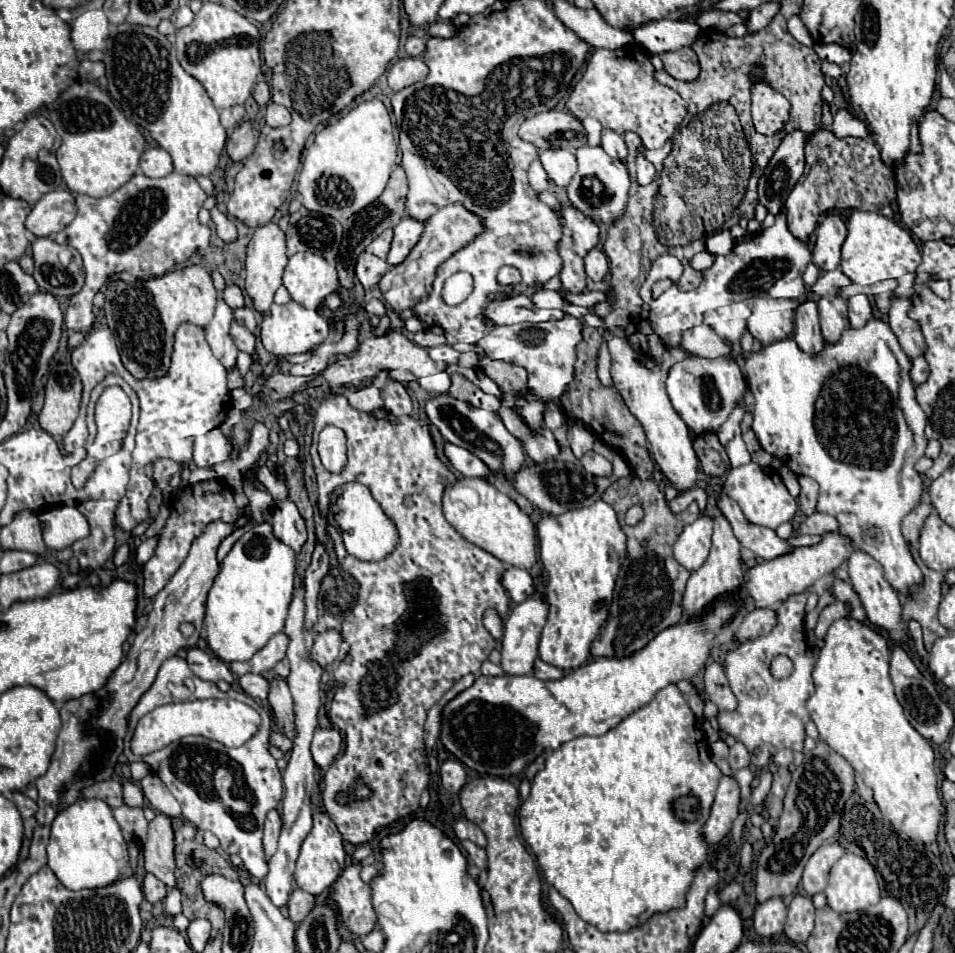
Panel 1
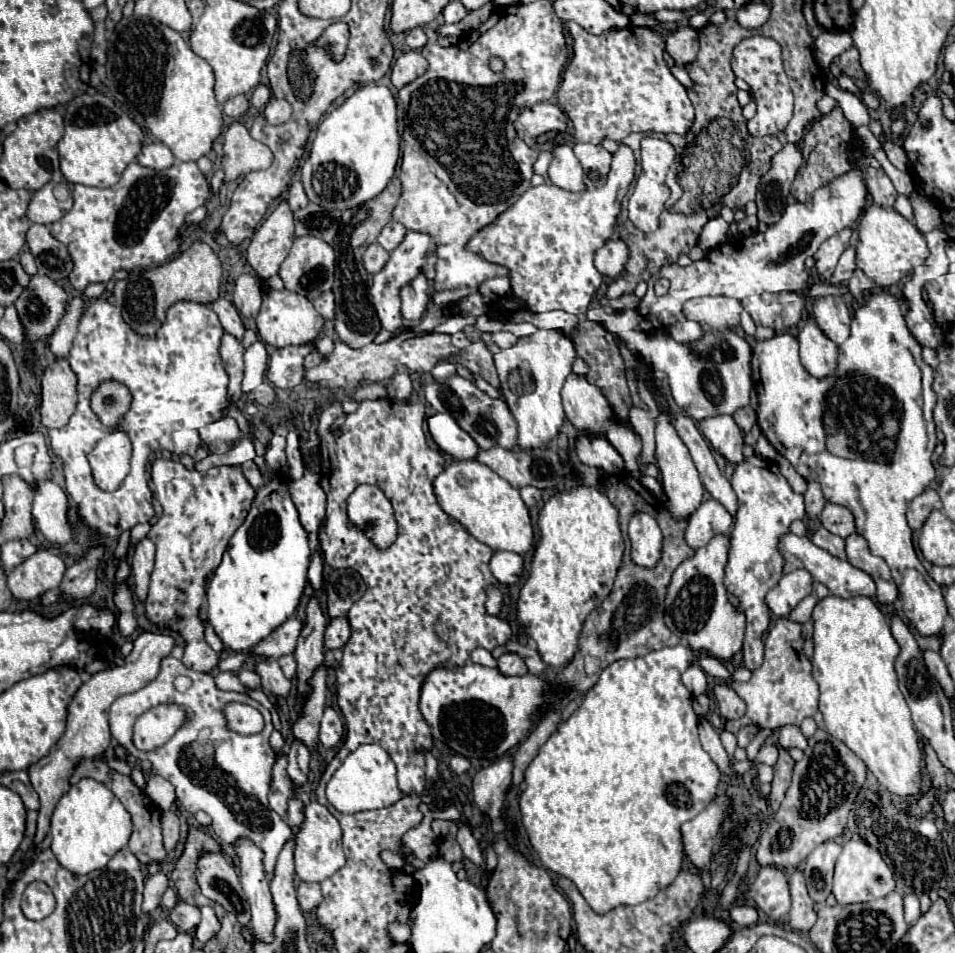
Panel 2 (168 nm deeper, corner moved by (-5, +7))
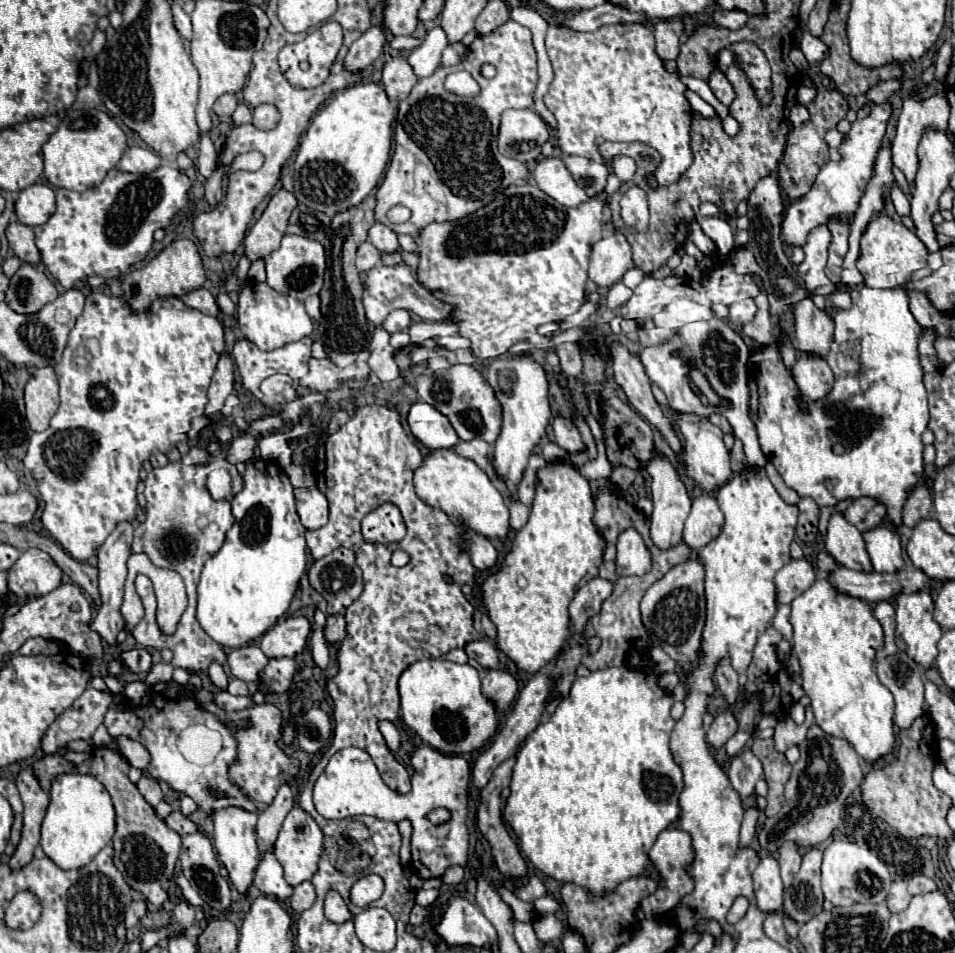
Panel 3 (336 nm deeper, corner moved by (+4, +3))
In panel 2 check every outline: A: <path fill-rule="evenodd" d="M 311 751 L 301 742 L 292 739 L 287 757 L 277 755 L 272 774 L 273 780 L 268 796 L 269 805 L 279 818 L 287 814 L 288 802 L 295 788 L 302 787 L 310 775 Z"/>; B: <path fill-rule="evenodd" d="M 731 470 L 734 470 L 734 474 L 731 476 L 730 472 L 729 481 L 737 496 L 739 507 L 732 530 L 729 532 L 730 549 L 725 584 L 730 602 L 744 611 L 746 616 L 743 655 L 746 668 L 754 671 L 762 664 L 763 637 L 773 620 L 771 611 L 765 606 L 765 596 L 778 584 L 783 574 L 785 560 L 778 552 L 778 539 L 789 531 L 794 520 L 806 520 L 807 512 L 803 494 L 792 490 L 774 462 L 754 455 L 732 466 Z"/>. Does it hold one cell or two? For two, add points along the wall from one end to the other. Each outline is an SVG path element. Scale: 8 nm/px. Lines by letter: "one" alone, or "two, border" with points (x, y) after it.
A: two, border (287, 757), (286, 774), (294, 788)
B: one

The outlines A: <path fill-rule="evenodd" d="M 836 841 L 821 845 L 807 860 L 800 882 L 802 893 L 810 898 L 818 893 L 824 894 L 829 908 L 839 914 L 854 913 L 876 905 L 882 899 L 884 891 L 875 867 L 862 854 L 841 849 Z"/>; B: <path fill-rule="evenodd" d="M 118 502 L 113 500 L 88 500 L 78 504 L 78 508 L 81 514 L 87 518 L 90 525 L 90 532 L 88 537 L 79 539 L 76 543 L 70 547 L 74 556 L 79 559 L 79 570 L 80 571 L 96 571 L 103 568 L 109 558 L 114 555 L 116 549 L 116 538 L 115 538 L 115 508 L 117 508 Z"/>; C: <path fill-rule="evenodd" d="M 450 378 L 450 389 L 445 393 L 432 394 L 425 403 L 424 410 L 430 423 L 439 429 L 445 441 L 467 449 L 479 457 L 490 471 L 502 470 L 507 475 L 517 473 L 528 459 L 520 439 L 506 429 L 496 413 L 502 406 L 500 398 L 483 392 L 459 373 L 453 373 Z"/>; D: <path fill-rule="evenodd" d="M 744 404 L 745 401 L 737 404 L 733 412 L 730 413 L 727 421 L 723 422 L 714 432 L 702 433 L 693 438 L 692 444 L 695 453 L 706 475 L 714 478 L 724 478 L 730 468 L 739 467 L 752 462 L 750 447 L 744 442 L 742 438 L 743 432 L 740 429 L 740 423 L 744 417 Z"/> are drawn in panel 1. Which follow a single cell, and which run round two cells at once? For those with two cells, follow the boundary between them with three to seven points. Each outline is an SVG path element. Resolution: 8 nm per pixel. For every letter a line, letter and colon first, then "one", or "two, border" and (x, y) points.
A: two, border (847, 850), (829, 870), (824, 893)
B: one
C: two, border (445, 392), (474, 406), (495, 412)
D: two, border (714, 432), (726, 452), (730, 467)

